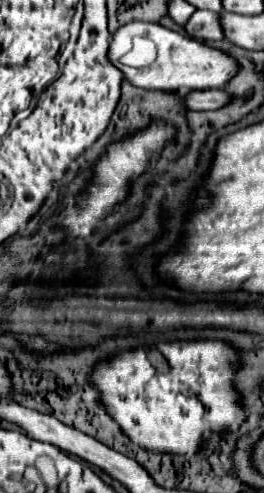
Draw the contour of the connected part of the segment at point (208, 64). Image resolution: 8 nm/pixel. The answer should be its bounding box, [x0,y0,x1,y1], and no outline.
[109,22,239,90]

